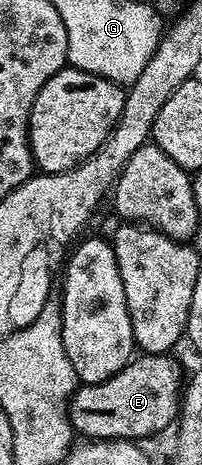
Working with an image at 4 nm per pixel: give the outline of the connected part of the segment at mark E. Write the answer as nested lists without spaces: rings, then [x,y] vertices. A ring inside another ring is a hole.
[[[140,353],[122,368],[114,377],[101,383],[86,383],[77,386],[67,401],[68,419],[73,432],[88,441],[98,439],[126,439],[144,441],[147,435],[156,435],[177,422],[182,408],[182,379],[180,367],[172,360],[171,354],[149,355]]]

